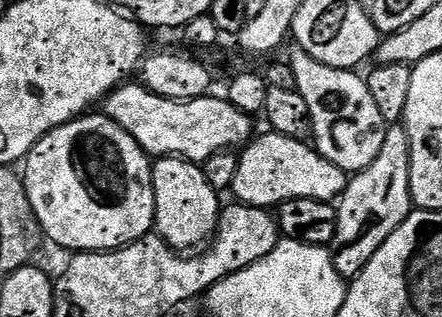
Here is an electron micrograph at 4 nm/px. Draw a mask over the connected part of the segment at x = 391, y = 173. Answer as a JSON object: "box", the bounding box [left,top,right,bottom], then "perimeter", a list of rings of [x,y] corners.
{"box":[330,125,414,281],"perimeter":[[[402,125],[389,126],[378,157],[349,178],[348,187],[338,200],[338,229],[330,244],[334,269],[351,281],[366,269],[370,257],[382,249],[386,237],[401,227],[414,210],[410,189],[410,137]]]}

